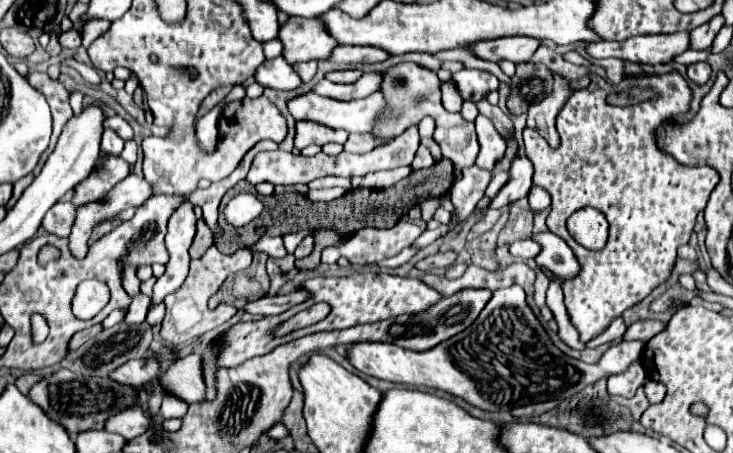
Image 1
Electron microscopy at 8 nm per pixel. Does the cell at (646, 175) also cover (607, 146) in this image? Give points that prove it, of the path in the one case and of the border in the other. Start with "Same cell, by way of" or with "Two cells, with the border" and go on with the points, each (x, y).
Same cell, by way of (625, 167)

